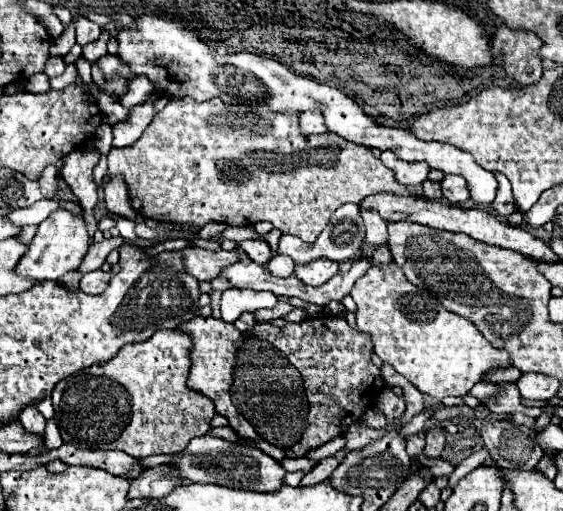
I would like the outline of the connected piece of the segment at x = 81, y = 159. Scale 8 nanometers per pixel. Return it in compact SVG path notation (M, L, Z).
M77 148L71 150L69 154L65 154L63 158L63 166L65 166L65 182L71 186L73 194L79 198L79 204L83 206L85 214L85 224L87 224L87 232L90 237L90 243L93 243L93 236L97 230L97 220L93 216L93 206L97 204L97 186L93 182L93 168L99 160L97 150L85 150L85 148Z

